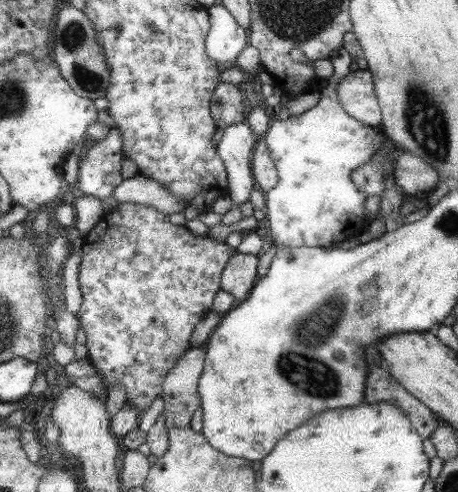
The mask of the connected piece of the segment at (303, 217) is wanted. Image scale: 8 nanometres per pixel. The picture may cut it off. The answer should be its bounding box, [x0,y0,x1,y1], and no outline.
[265,47,386,248]

